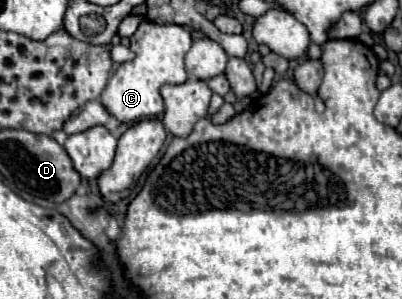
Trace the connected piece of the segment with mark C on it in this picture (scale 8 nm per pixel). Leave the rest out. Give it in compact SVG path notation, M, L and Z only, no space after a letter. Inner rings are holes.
M142 21L136 33L130 37L130 51L134 53L132 61L122 63L108 85L100 95L100 103L108 109L112 117L120 123L132 123L146 117L156 117L164 109L164 101L160 97L160 87L164 83L178 85L186 81L184 55L192 47L190 29L184 25L154 25L152 21Z

